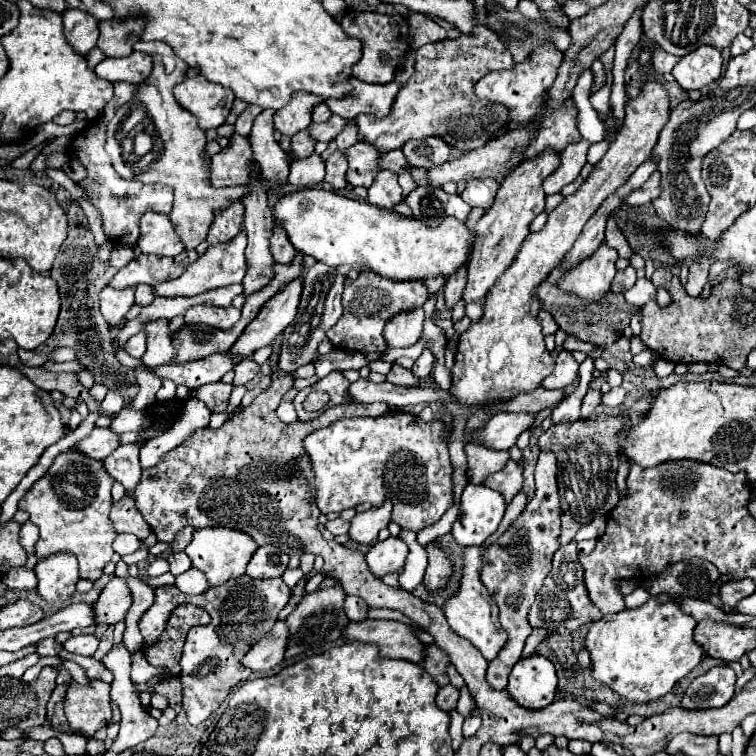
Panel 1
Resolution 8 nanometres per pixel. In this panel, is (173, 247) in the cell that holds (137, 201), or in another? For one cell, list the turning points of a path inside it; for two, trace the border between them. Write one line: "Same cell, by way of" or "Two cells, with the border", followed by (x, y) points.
Two cells, with the border (137, 247), (137, 242), (139, 241), (140, 236), (140, 221), (142, 220), (142, 217), (147, 212), (150, 211), (158, 212), (159, 214), (169, 215)

